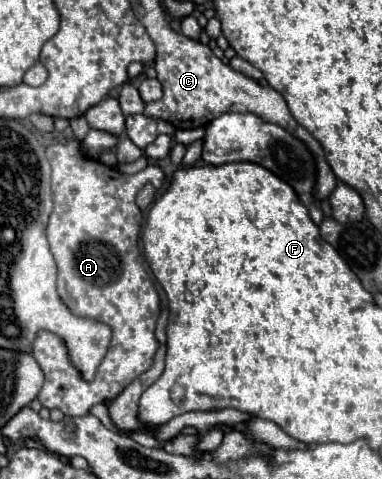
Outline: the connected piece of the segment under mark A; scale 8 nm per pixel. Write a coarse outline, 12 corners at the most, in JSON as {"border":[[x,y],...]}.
{"border":[[48,146],[58,294],[112,340],[84,382],[38,332],[38,400],[86,416],[152,366],[160,298],[136,192],[162,186]]}

